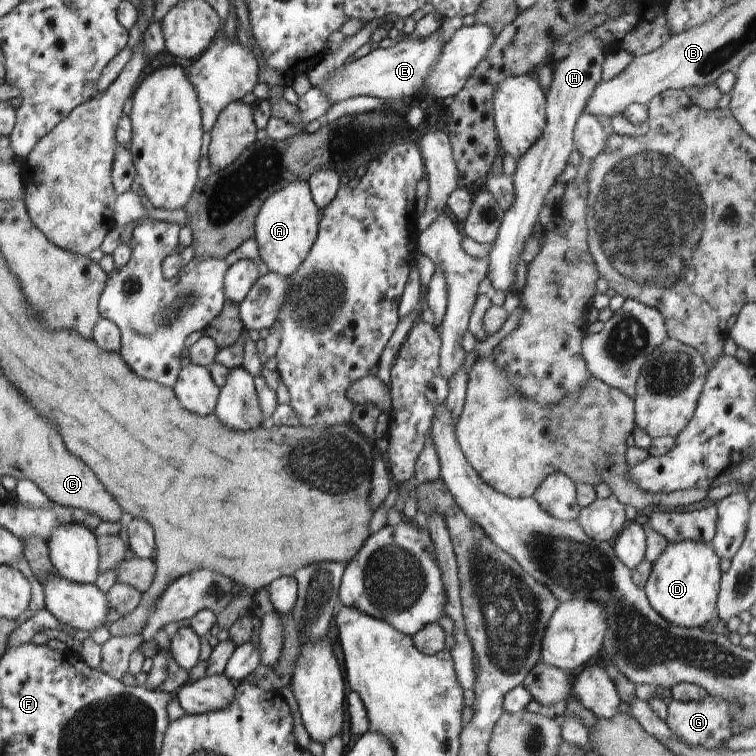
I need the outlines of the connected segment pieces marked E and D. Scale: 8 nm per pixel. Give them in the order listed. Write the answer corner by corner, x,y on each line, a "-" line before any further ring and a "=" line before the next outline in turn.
440,31
432,33
429,37
420,40
401,41
395,46
383,49
376,48
367,55
352,58
330,74
323,84
316,86
325,97
336,107
337,102
354,97
378,97
385,101
402,99
414,96
425,85
426,75
437,63
442,47
=
693,540
668,543
651,564
645,581
643,589
650,606
664,620
676,626
687,629
704,626
717,614
716,603
721,583
719,560
711,543

